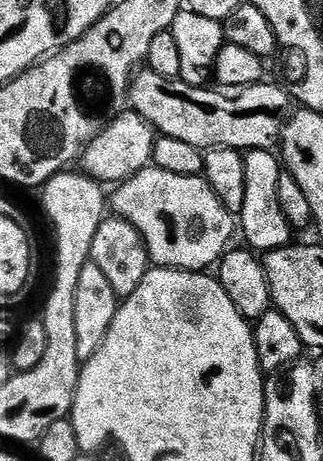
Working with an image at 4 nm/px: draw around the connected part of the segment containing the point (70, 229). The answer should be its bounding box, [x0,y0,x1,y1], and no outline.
[44,172,106,270]

